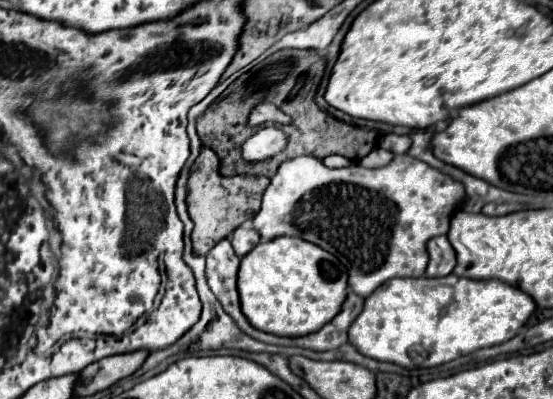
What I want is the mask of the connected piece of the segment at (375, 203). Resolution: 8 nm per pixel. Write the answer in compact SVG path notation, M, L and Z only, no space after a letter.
M408 154L394 156L390 164L374 170L360 164L334 170L326 168L320 158L296 156L292 160L284 160L276 176L270 180L270 186L262 198L262 208L254 216L254 228L264 240L294 236L322 246L348 268L350 290L362 298L368 298L378 286L392 278L424 276L428 264L426 242L448 232L450 218L460 208L464 198L466 190L462 182Z

